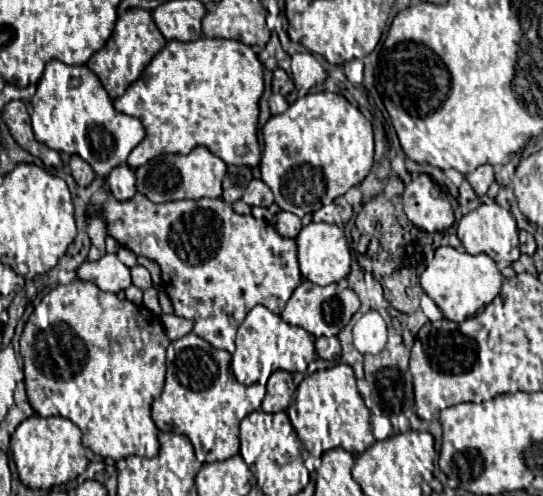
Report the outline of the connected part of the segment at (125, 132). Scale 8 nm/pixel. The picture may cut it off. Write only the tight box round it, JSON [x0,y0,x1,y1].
[32,60,144,178]

